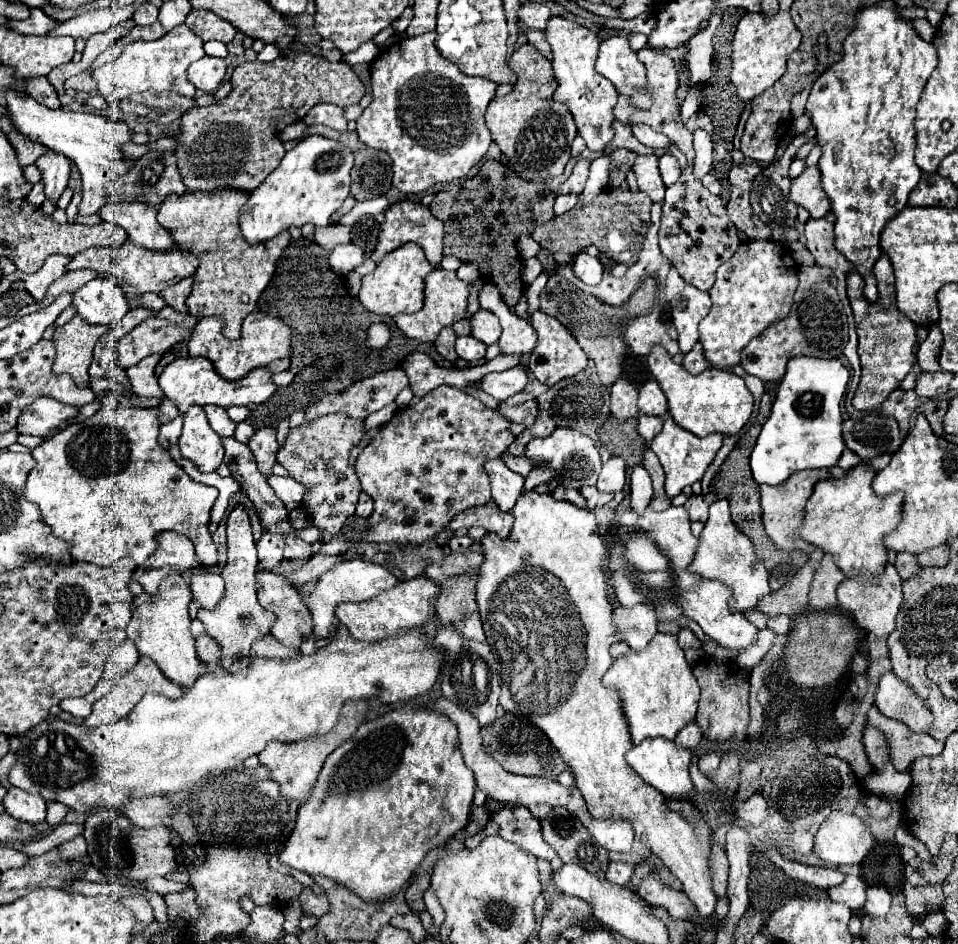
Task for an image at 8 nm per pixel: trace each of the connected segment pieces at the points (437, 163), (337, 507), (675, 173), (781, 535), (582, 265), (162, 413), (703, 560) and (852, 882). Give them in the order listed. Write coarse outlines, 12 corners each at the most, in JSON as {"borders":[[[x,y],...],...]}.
{"borders":[[[435,32],[371,62],[359,140],[407,194],[487,152],[497,84],[439,56]],[[363,420],[289,428],[277,462],[307,488],[323,542],[341,536],[361,484],[349,456]],[[659,158],[663,184],[673,186],[681,176],[677,158]],[[847,470],[795,472],[779,486],[759,486],[767,536],[781,550],[813,552],[795,538],[819,480]],[[587,252],[573,260],[573,272],[585,284],[599,284],[603,266]],[[169,398],[159,406],[159,422],[171,422],[179,416]],[[727,500],[709,508],[687,568],[733,590],[731,612],[771,592]],[[859,876],[829,890],[833,902],[859,912],[865,904],[865,882]]]}

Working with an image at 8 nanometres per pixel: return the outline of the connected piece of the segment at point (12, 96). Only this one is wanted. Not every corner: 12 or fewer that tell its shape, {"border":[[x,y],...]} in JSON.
{"border":[[5,92],[19,134],[79,168],[79,214],[133,166],[127,124]]}

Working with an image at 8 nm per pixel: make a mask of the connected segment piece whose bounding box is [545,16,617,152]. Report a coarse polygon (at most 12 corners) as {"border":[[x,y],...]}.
{"border":[[551,16],[561,100],[593,152],[613,138],[617,90],[595,72],[599,38]]}

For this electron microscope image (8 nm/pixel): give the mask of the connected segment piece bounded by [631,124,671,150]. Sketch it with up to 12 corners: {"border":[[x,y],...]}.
{"border":[[633,124],[633,136],[647,148],[667,148],[671,140],[645,124]]}

